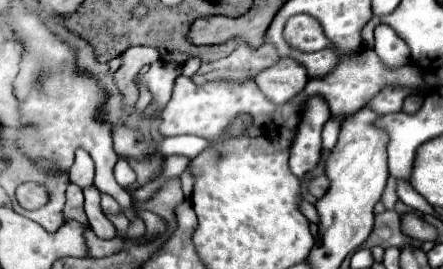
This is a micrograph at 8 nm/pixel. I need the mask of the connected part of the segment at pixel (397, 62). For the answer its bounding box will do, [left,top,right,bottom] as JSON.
[375,24,409,68]

